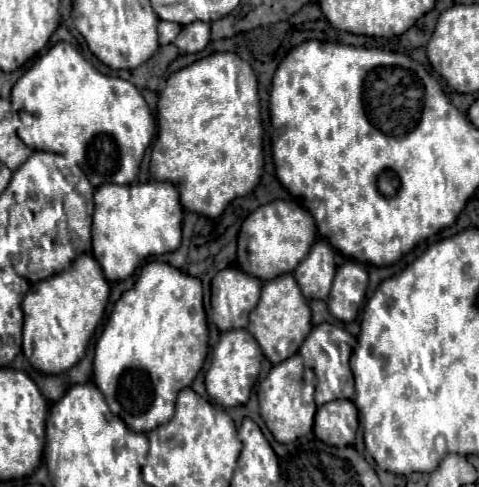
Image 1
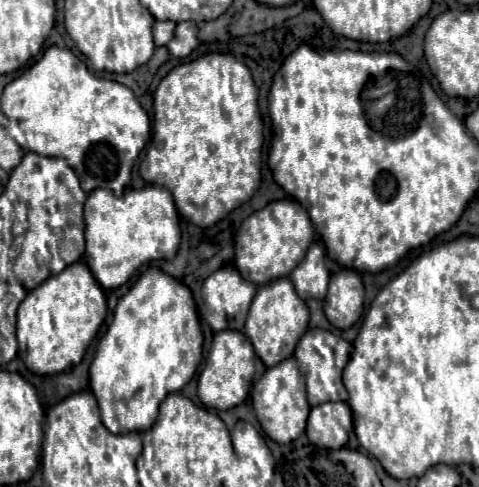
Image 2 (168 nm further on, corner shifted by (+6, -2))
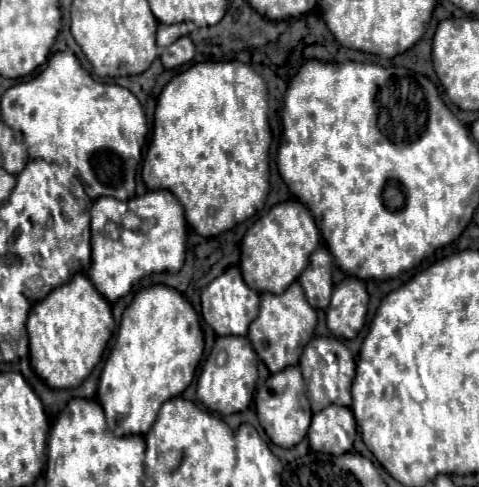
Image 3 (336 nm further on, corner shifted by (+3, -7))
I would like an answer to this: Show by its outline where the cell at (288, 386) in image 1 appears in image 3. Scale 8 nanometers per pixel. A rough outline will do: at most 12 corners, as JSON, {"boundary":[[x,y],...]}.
{"boundary":[[299,368],[257,390],[259,422],[273,444],[307,436],[313,412]]}

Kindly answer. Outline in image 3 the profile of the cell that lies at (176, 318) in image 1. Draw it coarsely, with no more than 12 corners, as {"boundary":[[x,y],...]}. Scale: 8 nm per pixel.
{"boundary":[[139,290],[97,400],[115,436],[147,434],[191,384],[205,342],[193,306]]}

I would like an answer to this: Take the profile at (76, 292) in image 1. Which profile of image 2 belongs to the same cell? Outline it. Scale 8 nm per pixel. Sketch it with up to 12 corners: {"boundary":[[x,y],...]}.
{"boundary":[[84,263],[28,291],[20,357],[72,371],[98,335],[106,297]]}

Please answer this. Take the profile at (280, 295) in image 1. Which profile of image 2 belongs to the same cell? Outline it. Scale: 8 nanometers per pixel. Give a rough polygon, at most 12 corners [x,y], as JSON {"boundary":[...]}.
{"boundary":[[290,277],[258,287],[244,335],[266,367],[294,355],[308,307]]}

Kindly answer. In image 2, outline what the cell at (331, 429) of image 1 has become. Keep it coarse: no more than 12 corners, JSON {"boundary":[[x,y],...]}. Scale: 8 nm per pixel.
{"boundary":[[345,402],[312,407],[304,433],[310,445],[348,443],[352,411]]}

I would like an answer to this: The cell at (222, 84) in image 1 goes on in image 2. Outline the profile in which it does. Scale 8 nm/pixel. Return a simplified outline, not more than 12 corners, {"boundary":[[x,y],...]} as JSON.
{"boundary":[[208,53],[154,93],[140,175],[210,227],[260,187],[258,87]]}

